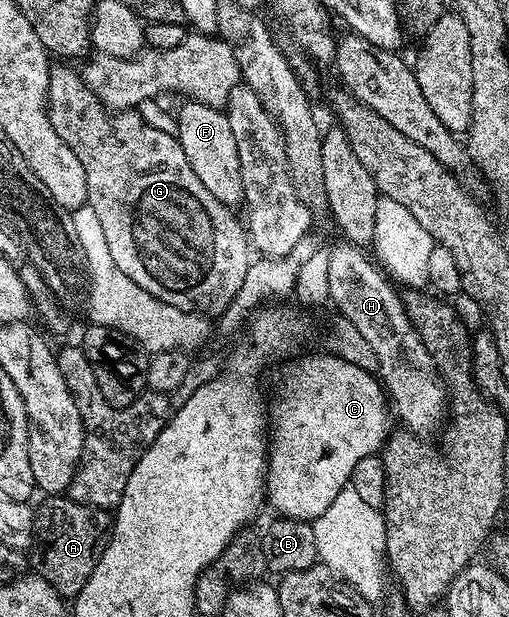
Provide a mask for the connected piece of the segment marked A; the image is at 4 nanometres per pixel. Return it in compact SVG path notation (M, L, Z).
M51 494L40 508L37 508L37 520L47 527L43 540L47 545L43 548L43 557L39 560L38 575L44 576L64 598L73 598L89 582L89 574L93 574L93 566L105 554L107 543L111 541L113 516L110 511L94 508L72 500L66 494Z

